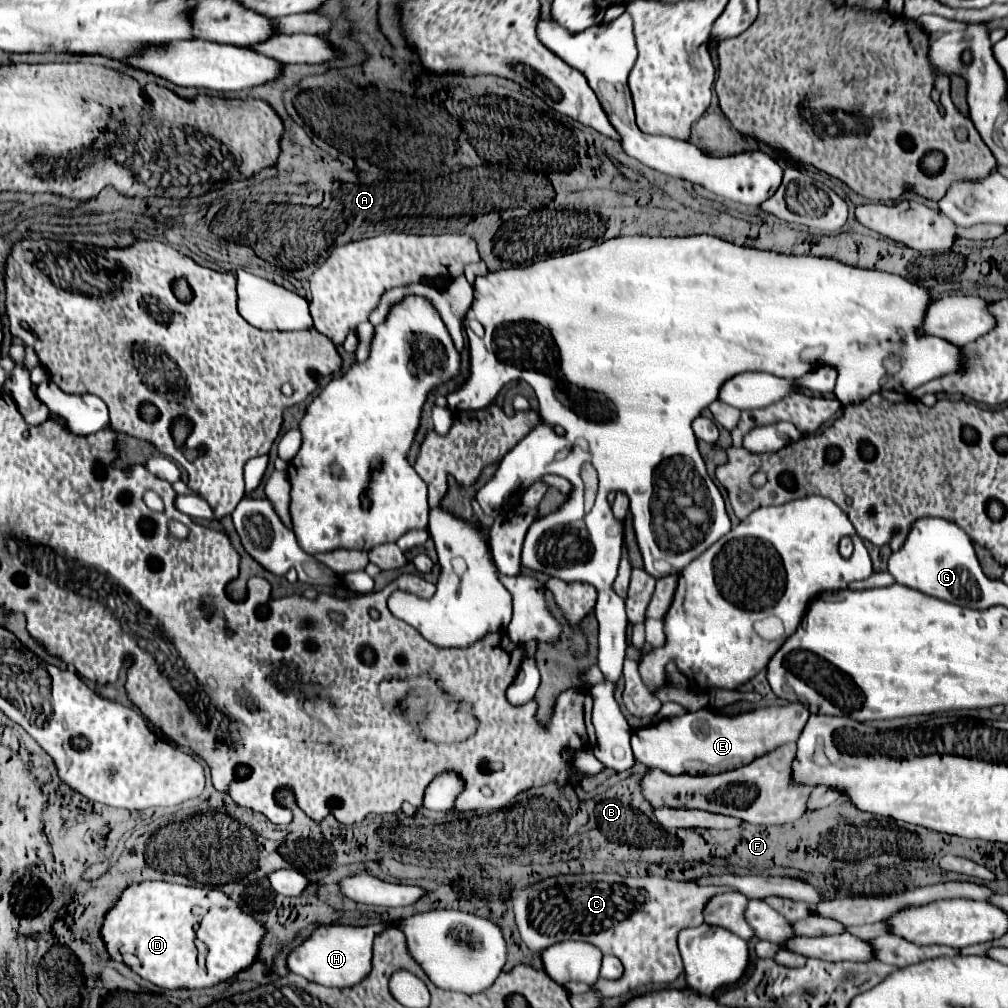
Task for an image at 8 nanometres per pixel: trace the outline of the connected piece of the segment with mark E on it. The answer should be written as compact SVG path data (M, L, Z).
M798 704L786 706L768 706L758 708L738 716L724 716L712 712L710 708L702 708L696 712L688 712L684 716L660 720L652 726L636 728L632 732L632 752L634 758L644 766L660 768L666 774L718 774L726 770L740 768L742 764L750 764L758 756L786 744L796 742L804 724L808 722L810 712Z

